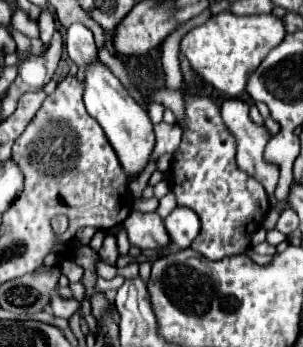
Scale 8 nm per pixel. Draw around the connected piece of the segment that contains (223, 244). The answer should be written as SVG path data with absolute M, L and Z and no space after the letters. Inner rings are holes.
M200 94L186 96L186 122L188 132L184 132L182 144L172 160L170 188L178 204L192 208L200 218L200 236L190 248L208 260L242 254L268 214L268 194L258 180L252 180L252 176L236 168L236 146L220 120L220 108L210 98Z

